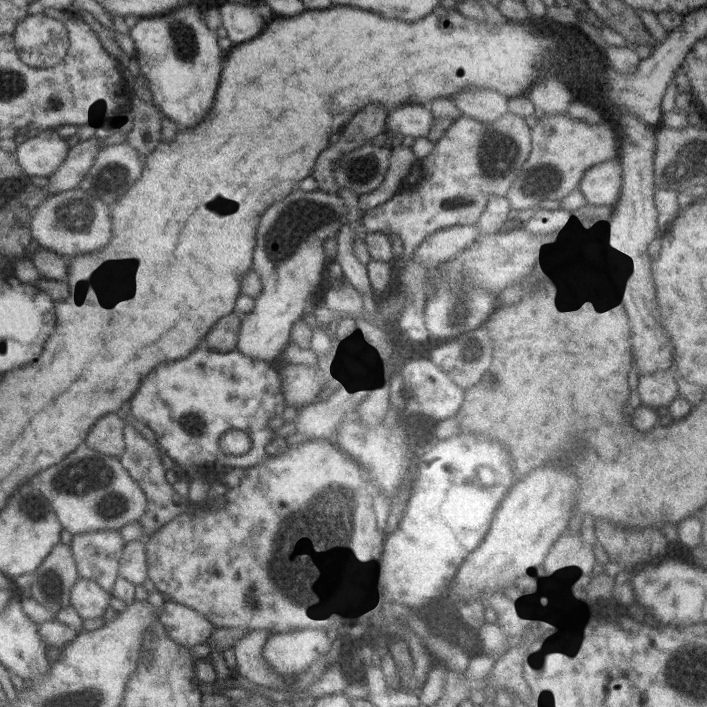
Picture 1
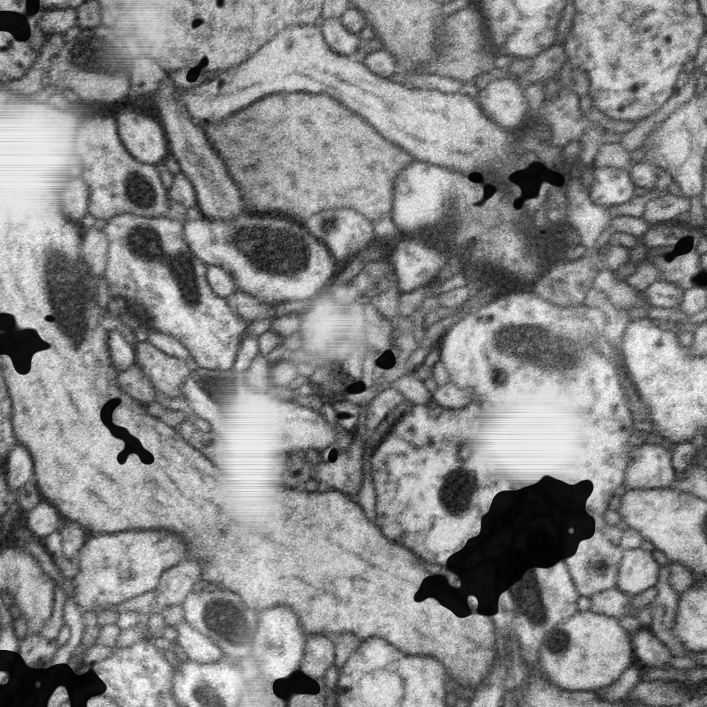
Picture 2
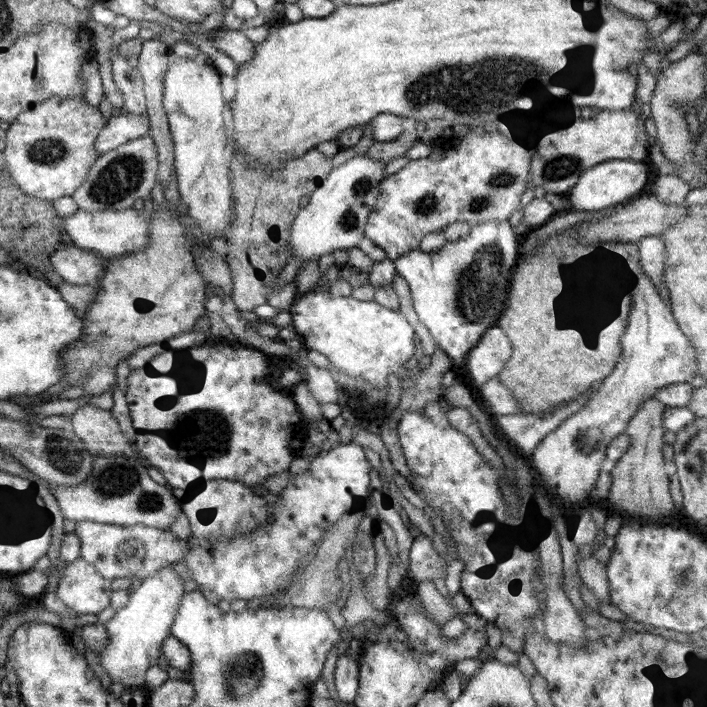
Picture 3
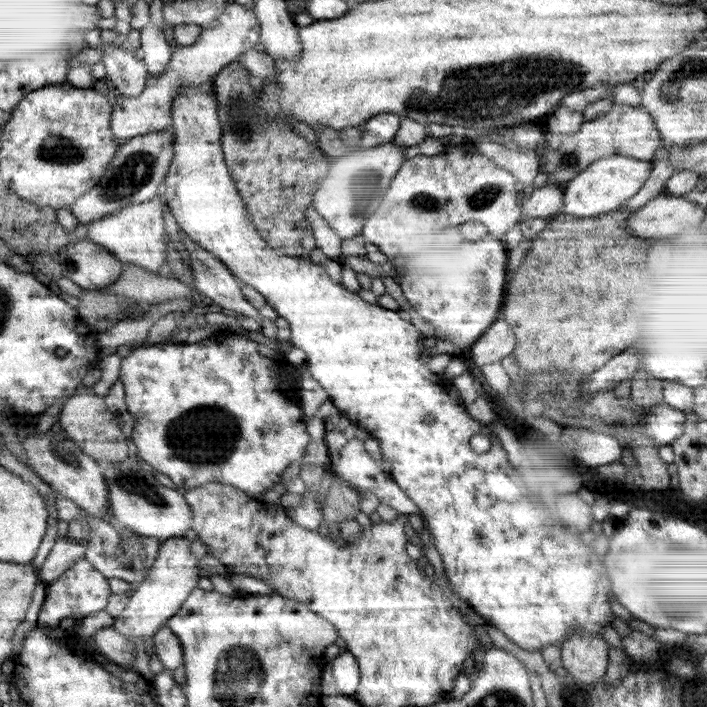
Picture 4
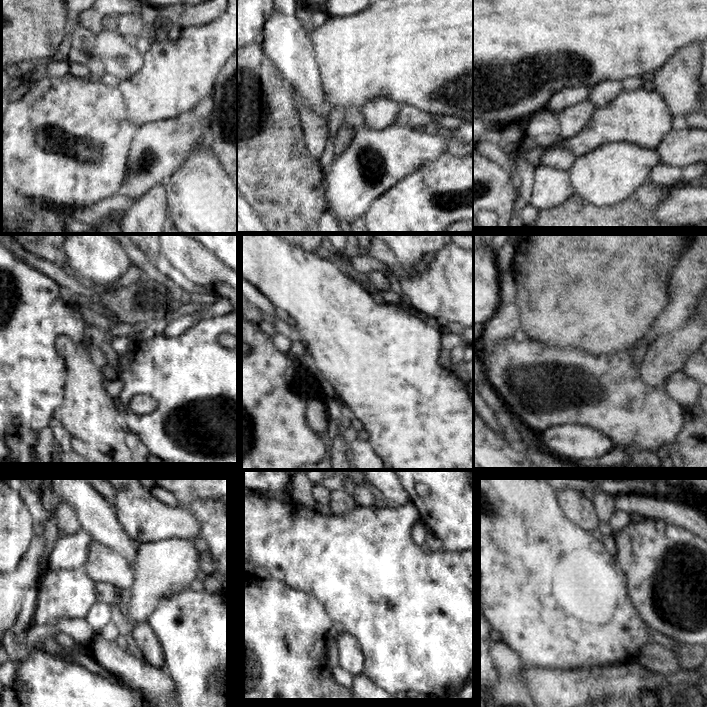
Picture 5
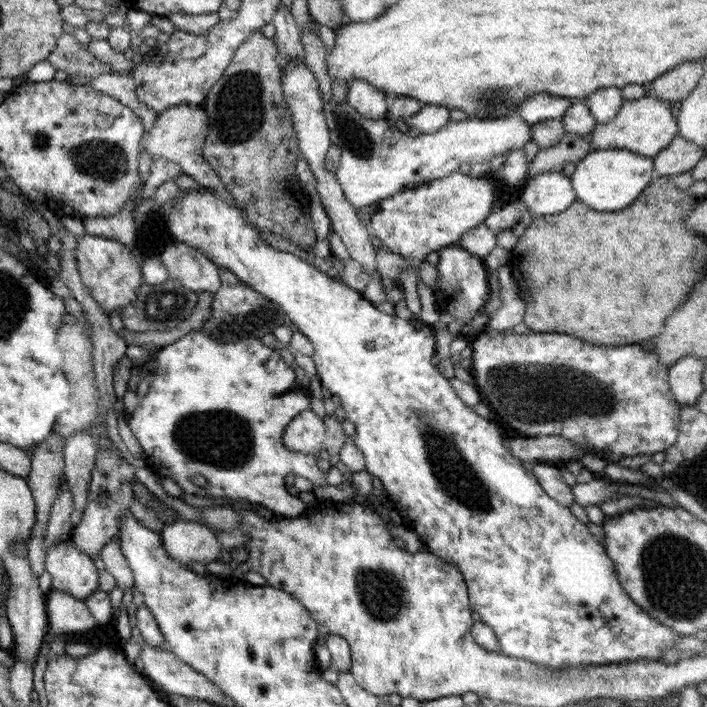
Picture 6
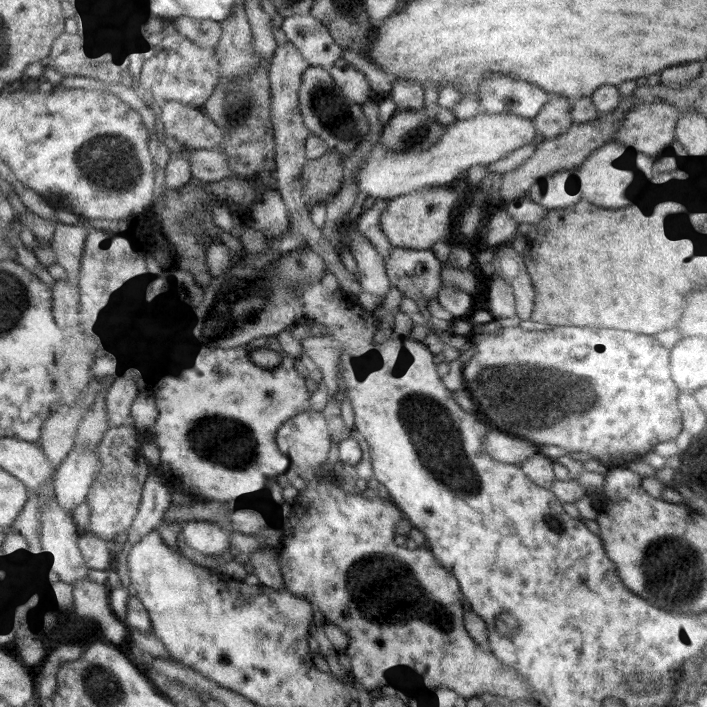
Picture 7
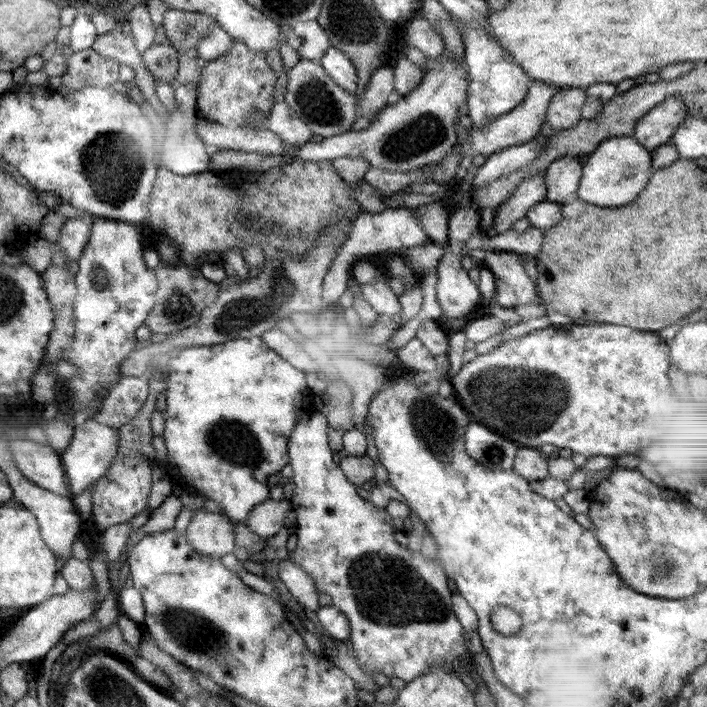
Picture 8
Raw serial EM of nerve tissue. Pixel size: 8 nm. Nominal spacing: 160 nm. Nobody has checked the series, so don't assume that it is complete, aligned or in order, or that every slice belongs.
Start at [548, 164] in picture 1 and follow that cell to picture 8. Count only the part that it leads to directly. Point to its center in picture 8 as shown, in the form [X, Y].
[657, 128]

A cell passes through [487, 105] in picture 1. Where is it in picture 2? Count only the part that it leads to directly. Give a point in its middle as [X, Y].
[94, 247]

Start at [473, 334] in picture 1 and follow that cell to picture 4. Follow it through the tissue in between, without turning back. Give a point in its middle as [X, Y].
[498, 342]

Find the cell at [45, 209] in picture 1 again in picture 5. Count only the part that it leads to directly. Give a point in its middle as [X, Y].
[143, 226]

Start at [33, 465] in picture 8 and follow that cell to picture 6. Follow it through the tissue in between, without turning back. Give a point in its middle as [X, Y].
[9, 458]

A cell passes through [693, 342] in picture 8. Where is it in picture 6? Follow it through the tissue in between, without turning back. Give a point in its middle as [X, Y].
[686, 377]

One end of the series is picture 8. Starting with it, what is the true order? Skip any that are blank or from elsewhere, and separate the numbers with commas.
8, 7, 6, 5, 4, 3, 2, 1

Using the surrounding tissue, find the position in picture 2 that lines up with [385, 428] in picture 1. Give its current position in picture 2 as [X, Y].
[421, 309]

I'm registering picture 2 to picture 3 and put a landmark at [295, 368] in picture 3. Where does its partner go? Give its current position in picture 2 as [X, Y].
[378, 408]

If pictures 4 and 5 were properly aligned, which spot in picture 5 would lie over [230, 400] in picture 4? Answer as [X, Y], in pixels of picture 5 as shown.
[229, 390]

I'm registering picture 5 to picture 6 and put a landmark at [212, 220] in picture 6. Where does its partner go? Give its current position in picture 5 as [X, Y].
[214, 216]

